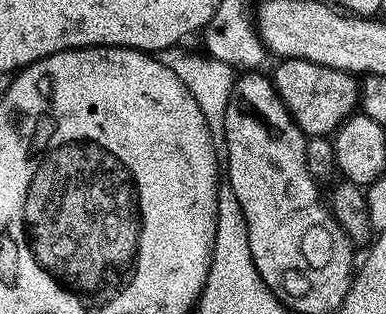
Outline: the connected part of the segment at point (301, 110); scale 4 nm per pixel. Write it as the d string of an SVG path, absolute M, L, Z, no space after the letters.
M295 57L279 60L277 64L272 72L274 90L290 113L290 118L300 126L307 138L333 134L355 112L359 84L347 70L324 67L320 63Z

